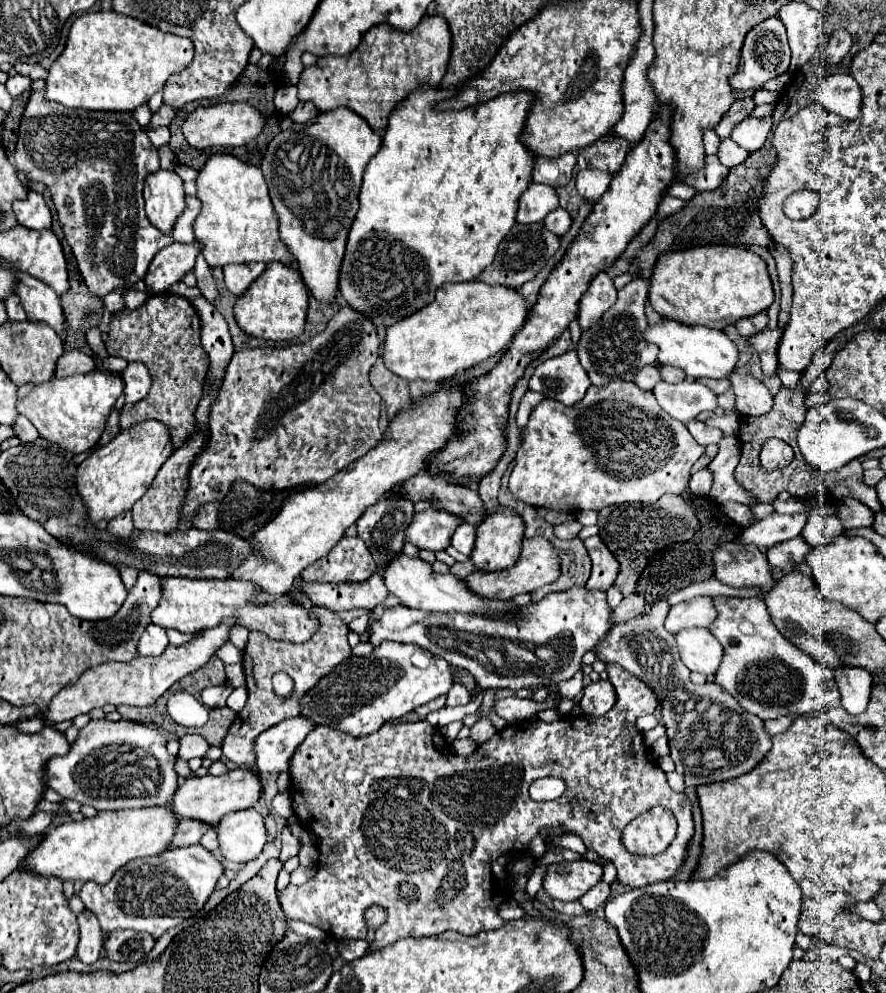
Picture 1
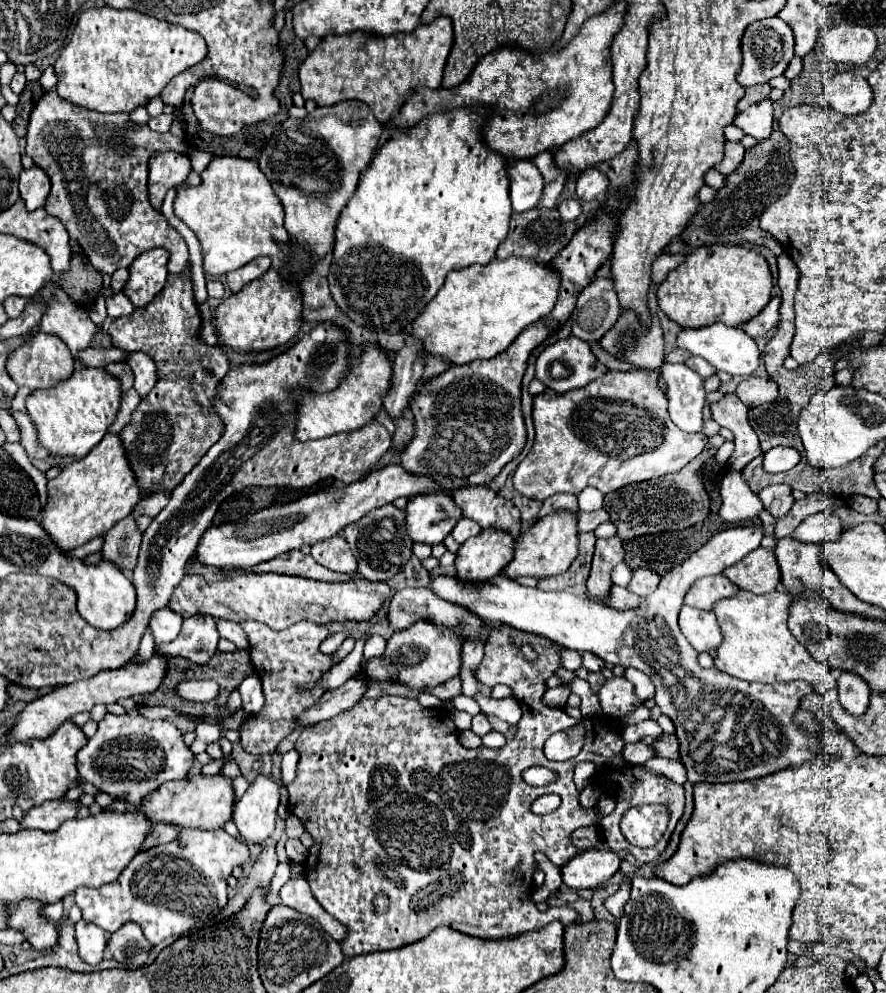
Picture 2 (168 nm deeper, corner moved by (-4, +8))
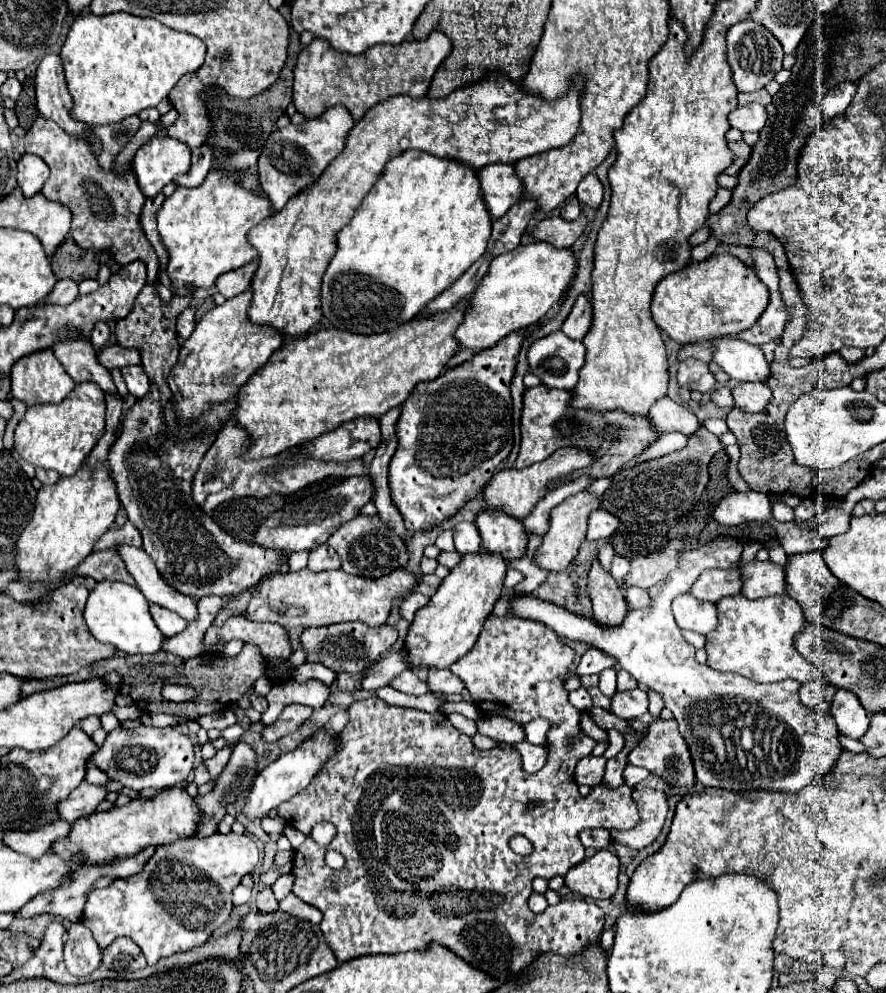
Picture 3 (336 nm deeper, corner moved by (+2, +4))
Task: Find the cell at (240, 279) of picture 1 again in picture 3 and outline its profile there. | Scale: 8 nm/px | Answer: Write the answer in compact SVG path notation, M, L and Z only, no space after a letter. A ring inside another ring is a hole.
M252 261L252 263L248 263L246 267L228 271L226 275L220 275L220 277L216 279L216 289L218 289L226 299L232 299L234 295L240 295L240 293L244 293L244 291L250 289L256 269L258 269L258 261Z

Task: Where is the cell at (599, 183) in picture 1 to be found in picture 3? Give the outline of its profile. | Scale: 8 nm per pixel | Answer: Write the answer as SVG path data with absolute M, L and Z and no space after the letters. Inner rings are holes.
M594 173L586 175L576 189L576 197L578 197L580 203L596 209L602 203L602 183L600 183L600 179Z

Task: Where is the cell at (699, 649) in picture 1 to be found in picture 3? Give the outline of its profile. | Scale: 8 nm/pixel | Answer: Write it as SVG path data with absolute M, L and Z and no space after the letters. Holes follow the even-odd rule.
M684 593L672 603L674 619L680 629L708 635L716 627L714 603L698 603L690 593Z

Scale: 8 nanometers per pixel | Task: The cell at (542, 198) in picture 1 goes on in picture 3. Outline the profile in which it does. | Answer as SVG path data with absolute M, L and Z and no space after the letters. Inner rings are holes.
M490 165L478 171L484 201L488 203L488 211L492 219L500 219L506 211L522 199L522 179L518 177L514 165Z

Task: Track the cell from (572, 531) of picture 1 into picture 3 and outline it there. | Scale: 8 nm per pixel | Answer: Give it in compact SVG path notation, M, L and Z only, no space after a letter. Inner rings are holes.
M596 509L588 517L588 533L586 533L586 539L590 539L590 541L594 541L594 539L596 541L608 539L616 531L618 525L620 525L620 521L614 515L610 515L604 509Z

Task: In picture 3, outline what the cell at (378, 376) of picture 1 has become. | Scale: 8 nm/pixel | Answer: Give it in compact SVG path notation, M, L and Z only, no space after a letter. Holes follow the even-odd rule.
M404 151L386 163L354 217L338 231L336 255L322 279L324 319L342 331L386 333L412 321L422 307L450 287L484 251L492 231L478 171L456 159L438 159L424 151Z

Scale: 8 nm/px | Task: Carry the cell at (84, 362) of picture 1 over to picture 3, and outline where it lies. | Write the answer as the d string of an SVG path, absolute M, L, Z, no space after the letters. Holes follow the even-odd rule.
M110 345L98 351L98 363L106 369L122 369L126 365L140 365L140 355L134 349L124 349L120 345Z

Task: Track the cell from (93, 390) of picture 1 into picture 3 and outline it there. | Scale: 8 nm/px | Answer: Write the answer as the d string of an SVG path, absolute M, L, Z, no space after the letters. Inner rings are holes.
M78 383L62 403L28 407L26 415L20 419L14 433L16 451L34 467L56 469L60 475L74 475L104 435L104 415L104 391L94 383Z

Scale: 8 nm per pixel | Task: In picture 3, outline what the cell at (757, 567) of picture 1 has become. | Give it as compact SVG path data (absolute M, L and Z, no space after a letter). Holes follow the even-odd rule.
M752 559L740 571L742 571L742 591L740 593L748 599L780 595L786 589L784 569L772 561Z

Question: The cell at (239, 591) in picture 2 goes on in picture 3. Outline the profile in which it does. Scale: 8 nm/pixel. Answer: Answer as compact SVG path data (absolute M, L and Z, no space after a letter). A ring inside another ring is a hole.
M308 569L296 573L274 573L258 583L256 593L240 615L254 623L276 623L282 627L324 627L346 621L360 621L378 627L384 625L392 605L402 599L402 591L414 585L414 575L406 569L380 579L348 575L342 569L320 573L310 573Z

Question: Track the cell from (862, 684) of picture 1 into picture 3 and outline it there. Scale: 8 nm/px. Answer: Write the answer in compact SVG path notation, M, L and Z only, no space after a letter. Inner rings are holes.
M836 689L832 701L832 717L842 735L860 739L868 729L868 713L860 705L858 697L846 689Z

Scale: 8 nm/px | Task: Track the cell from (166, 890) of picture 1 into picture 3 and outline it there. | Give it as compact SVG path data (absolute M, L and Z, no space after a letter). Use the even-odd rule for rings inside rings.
M214 833L202 839L188 837L188 839L178 839L172 845L160 845L156 847L154 855L138 875L132 875L128 879L118 879L106 889L92 891L82 911L82 923L92 931L94 939L102 949L106 949L118 935L132 937L134 943L146 955L148 965L154 965L162 957L204 943L212 935L212 931L230 917L232 889L240 883L242 875L250 873L256 865L258 865L258 847L246 835Z

